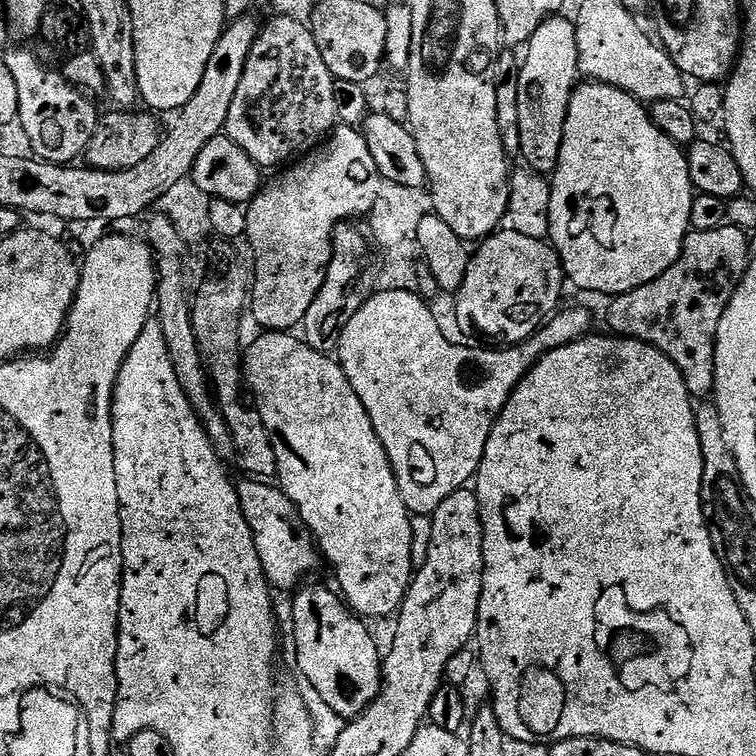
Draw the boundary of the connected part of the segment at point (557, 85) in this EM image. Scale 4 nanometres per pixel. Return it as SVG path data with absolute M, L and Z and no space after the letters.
M563 15L549 16L528 39L518 78L519 159L537 174L551 174L562 150L562 134L570 98L578 87L578 42L576 25Z

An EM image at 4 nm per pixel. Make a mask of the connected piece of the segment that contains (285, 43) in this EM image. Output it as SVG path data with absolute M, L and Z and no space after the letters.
M277 15L273 19L261 27L260 37L250 50L250 58L246 58L246 70L242 70L242 82L238 82L238 90L234 90L234 102L230 102L226 125L229 139L242 150L246 150L249 158L264 170L276 167L279 169L295 161L301 154L311 152L328 139L338 124L334 102L336 81L333 80L330 70L326 70L322 54L318 54L311 27L290 17Z

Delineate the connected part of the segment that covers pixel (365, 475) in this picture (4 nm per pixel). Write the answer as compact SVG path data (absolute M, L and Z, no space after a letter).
M265 331L264 336L260 336L252 345L247 345L244 354L244 379L246 388L256 395L255 407L260 413L262 422L272 439L274 446L274 458L276 459L276 475L278 484L283 489L293 504L303 527L307 529L313 541L318 545L323 559L332 563L332 568L336 571L336 580L340 583L338 592L346 601L349 608L361 618L369 621L380 620L383 616L395 617L400 611L400 605L404 603L404 596L408 592L408 586L412 583L414 569L412 567L412 555L410 546L412 545L412 516L407 506L402 502L402 494L398 490L398 482L394 470L390 466L390 458L374 430L374 422L370 422L370 414L366 414L366 406L362 406L362 398L354 394L354 386L346 378L346 374L340 369L339 363L331 355L314 350L304 343L299 335L292 332L269 332Z

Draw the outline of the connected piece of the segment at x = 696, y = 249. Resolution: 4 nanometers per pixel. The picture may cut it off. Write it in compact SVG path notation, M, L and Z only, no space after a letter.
M735 226L705 232L689 231L680 257L674 262L674 266L670 266L670 270L666 270L666 274L646 286L638 286L638 290L622 293L609 303L612 305L608 308L608 324L616 331L613 333L620 338L641 340L643 344L654 346L659 352L666 354L666 358L670 358L670 362L678 366L686 382L686 390L694 398L708 398L715 393L718 322L722 322L722 314L748 269L748 240L749 233Z

